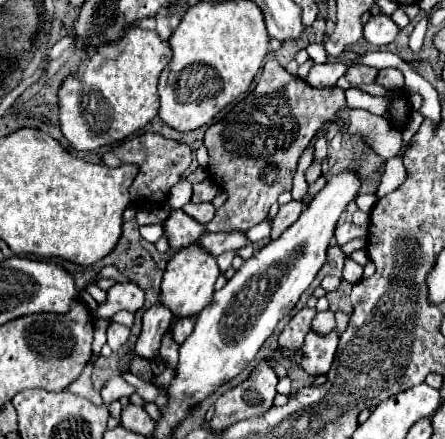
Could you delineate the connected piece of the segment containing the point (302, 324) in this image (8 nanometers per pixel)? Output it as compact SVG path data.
M303 307L287 325L285 329L281 331L279 335L279 345L283 349L289 349L289 351L299 351L303 347L303 341L305 341L305 335L311 331L311 321L315 317L317 309L309 309L309 307Z

